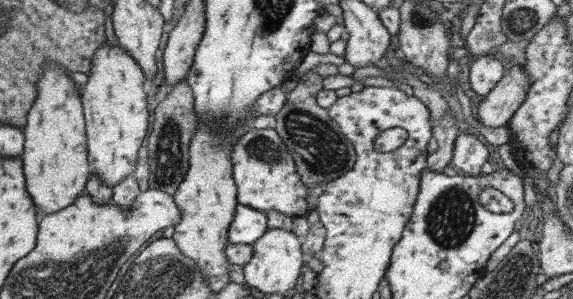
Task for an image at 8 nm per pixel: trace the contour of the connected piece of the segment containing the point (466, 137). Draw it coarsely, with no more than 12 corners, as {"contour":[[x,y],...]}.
{"contour":[[460,131],[452,148],[454,170],[481,177],[487,149],[467,131]]}

